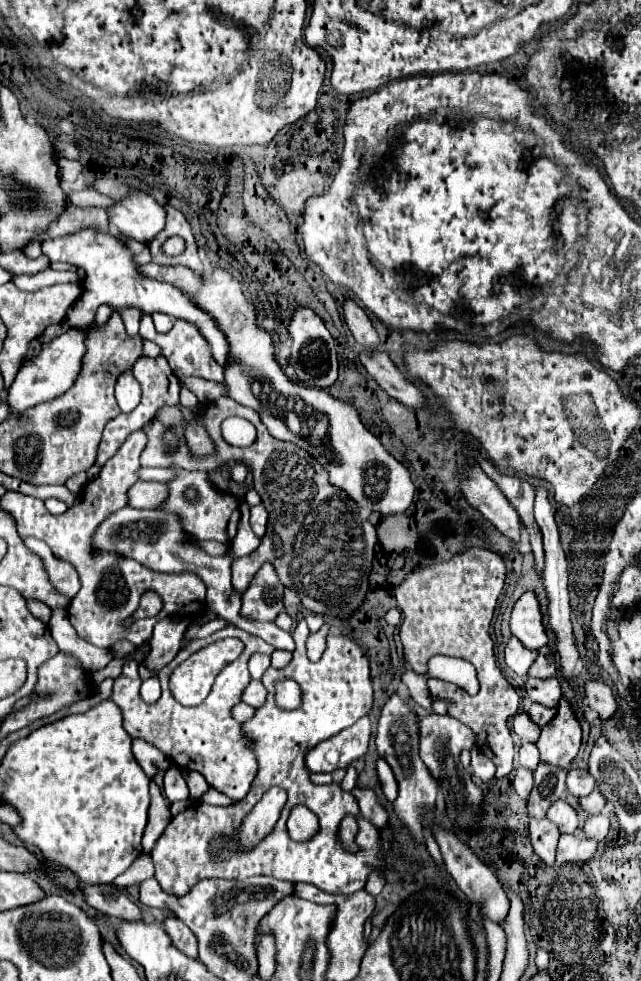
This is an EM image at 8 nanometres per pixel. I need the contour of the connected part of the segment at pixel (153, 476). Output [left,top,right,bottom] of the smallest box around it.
[137,468,175,482]

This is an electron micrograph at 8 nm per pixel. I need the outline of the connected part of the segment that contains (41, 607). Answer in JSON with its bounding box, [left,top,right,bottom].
[28,600,52,624]

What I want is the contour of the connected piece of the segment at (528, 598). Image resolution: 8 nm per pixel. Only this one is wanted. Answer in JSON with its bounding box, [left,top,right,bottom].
[510,592,548,648]

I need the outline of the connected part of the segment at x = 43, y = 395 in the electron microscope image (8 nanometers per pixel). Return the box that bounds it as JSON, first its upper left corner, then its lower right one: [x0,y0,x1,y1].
[8,304,112,412]

